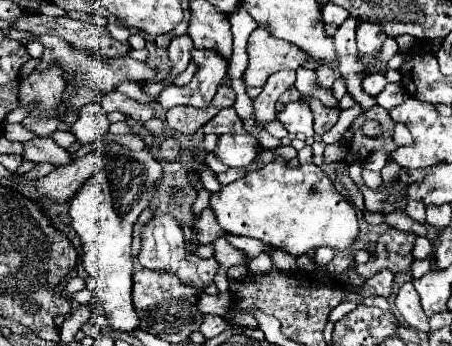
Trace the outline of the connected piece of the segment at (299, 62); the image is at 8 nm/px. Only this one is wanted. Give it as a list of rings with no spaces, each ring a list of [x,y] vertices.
[[[255,28],[247,42],[249,66],[243,74],[245,86],[265,86],[267,78],[279,70],[297,70],[311,60],[297,46],[291,50],[291,44],[285,40],[273,38],[265,28]]]

